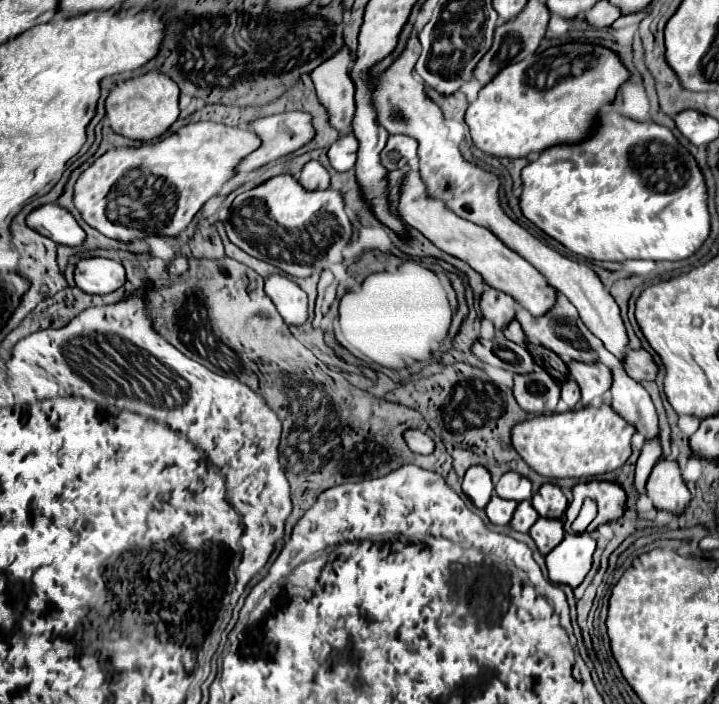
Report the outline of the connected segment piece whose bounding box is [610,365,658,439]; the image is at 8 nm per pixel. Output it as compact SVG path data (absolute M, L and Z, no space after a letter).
M622 365L612 367L610 397L614 411L618 411L626 421L634 423L646 439L658 433L658 417L648 391L628 373L624 373Z

